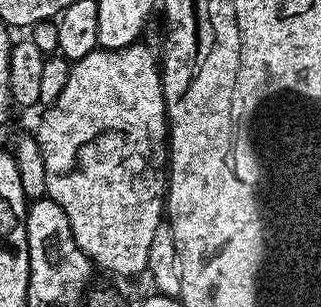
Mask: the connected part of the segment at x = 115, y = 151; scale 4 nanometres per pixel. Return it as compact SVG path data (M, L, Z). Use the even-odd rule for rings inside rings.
M132 43L124 49L109 50L96 48L95 52L85 55L81 60L70 66L71 74L63 85L63 90L55 97L55 102L43 113L39 121L40 133L37 140L43 147L43 158L45 159L45 192L50 200L56 201L65 211L69 219L69 227L73 231L73 239L77 247L87 257L90 257L96 266L108 269L119 277L135 277L139 272L147 269L149 259L149 247L157 235L157 227L165 217L165 190L168 186L168 125L164 113L163 89L151 89L146 93L143 89L131 89L131 85L155 85L159 81L159 69L155 66L155 57L139 43Z

